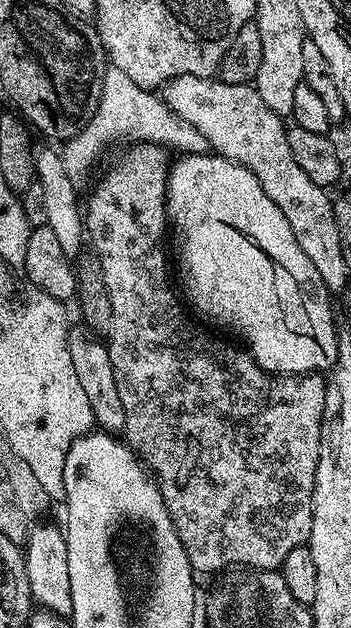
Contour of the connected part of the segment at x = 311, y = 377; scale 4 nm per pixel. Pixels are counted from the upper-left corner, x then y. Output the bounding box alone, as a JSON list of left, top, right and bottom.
[83,141,325,575]

